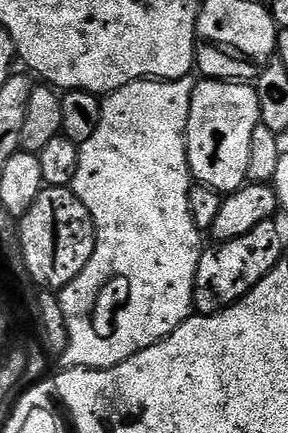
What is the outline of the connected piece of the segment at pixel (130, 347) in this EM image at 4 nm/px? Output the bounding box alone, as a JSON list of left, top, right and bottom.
[59,75,202,369]

